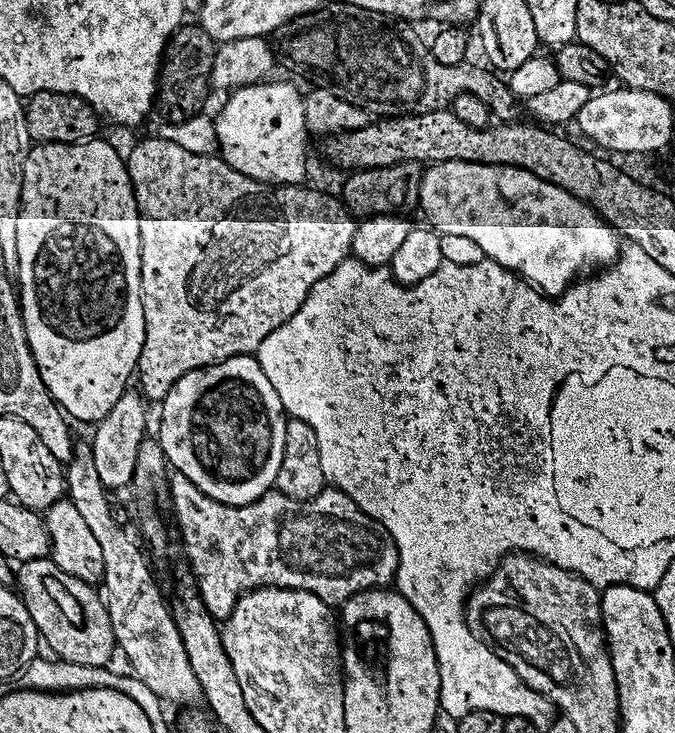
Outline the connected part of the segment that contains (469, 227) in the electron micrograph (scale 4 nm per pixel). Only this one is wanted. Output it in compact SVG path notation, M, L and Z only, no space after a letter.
M447 160L427 167L420 183L419 211L428 215L427 223L446 236L471 238L482 246L485 257L515 272L521 280L540 289L545 296L560 296L581 275L584 263L611 266L620 258L622 237L586 202L574 198L550 181L521 168L497 164L475 164Z

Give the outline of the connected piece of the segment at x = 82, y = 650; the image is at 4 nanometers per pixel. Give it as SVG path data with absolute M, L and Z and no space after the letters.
M50 558L43 560L25 560L20 572L20 586L24 590L22 599L28 608L28 615L34 618L35 631L42 637L43 643L53 648L55 655L66 663L78 663L82 666L102 667L111 665L112 655L117 655L118 645L114 626L110 622L108 605L105 597L96 593L97 589L85 580L74 578L74 574L66 574Z

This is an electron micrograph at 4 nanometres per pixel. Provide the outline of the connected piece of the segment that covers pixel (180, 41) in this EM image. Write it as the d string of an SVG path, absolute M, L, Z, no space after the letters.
M198 22L181 24L178 31L168 39L158 81L158 112L165 116L165 121L174 124L186 122L205 111L204 103L210 93L217 47L216 40L210 38L210 34L206 34Z

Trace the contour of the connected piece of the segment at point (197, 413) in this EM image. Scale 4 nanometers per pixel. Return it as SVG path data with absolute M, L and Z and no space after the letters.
M255 355L231 356L182 374L159 408L158 439L164 459L175 471L186 474L202 494L230 506L246 506L275 485L288 420Z

